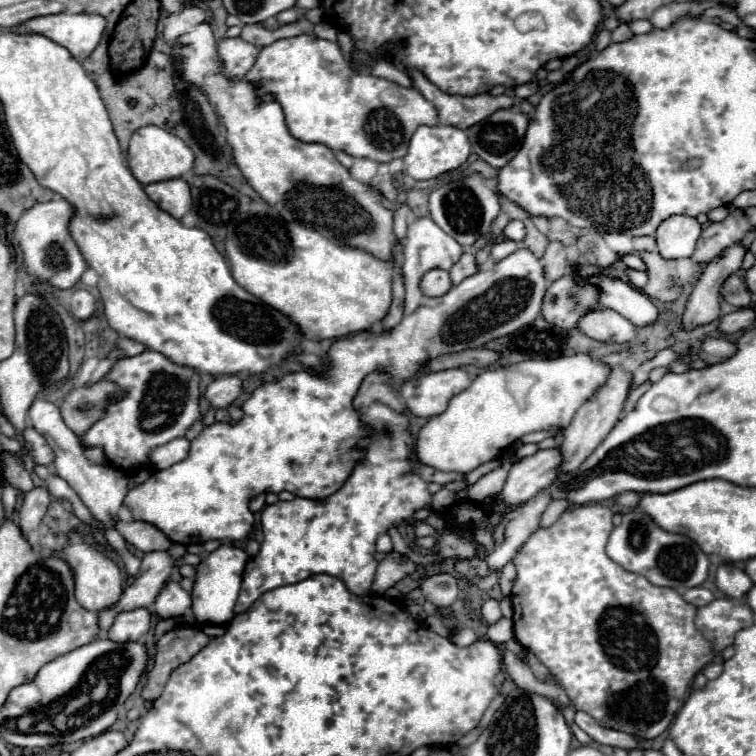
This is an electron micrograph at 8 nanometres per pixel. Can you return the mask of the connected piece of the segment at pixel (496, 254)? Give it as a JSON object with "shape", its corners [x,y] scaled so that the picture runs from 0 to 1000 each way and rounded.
{"shape":[[[669,317],[669,320],[659,320],[659,323],[653,323],[653,325],[651,325],[648,341],[651,341],[653,347],[659,347],[659,344],[669,341],[672,336],[677,336],[683,328],[685,328],[685,323],[683,323],[683,320],[675,320],[675,317]]]}

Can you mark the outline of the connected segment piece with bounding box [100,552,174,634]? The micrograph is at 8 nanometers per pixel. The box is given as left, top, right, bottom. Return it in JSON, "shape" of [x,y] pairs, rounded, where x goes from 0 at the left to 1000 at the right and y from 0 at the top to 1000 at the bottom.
{"shape":[[[196,730],[188,738],[185,757],[175,775],[169,775],[159,791],[159,796],[138,810],[132,810],[132,833],[135,839],[148,828],[156,810],[180,807],[180,804],[198,804],[209,780],[220,772],[225,757],[230,751],[230,738],[222,730]]]}

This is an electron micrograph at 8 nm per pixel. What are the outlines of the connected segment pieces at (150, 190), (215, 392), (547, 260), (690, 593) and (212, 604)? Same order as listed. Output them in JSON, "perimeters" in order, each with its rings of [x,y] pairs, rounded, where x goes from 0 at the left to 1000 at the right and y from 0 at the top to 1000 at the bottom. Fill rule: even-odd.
{"perimeters":[[[[241,235],[196,243],[190,246],[190,254],[201,267],[209,270],[209,275],[214,275],[230,288],[241,288],[254,275],[251,246]]],[[[288,497],[272,513],[270,526],[280,540],[302,540],[320,521],[320,505],[315,497]]],[[[728,320],[717,339],[717,349],[722,352],[722,368],[728,373],[743,368],[743,362],[749,362],[749,357],[754,354],[754,344],[749,341],[749,325],[743,320]]],[[[921,775],[921,778],[910,778],[905,786],[902,786],[905,791],[907,791],[907,796],[913,796],[913,799],[918,799],[918,802],[934,802],[934,799],[939,799],[942,794],[944,794],[944,786],[937,780],[937,778],[929,778],[929,775]]],[[[291,722],[280,733],[275,733],[265,749],[259,772],[254,780],[254,812],[265,825],[302,825],[310,817],[310,799],[317,783],[320,754],[325,749],[328,733],[320,725],[310,722]]]]}

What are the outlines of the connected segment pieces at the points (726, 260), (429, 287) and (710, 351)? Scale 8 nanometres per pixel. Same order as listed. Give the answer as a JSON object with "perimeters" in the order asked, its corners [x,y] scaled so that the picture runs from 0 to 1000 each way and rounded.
{"perimeters":[[[[979,323],[958,331],[944,347],[934,349],[926,370],[921,373],[902,418],[902,434],[907,439],[939,429],[952,418],[952,381],[966,362],[974,362],[981,354],[984,328]]],[[[574,354],[569,360],[561,362],[558,373],[556,373],[556,381],[563,392],[585,392],[595,384],[598,373],[595,373],[595,365],[590,357],[582,357],[582,354]]],[[[937,447],[929,452],[926,460],[926,474],[934,476],[937,481],[950,481],[963,476],[974,466],[974,455],[958,447]]]]}

